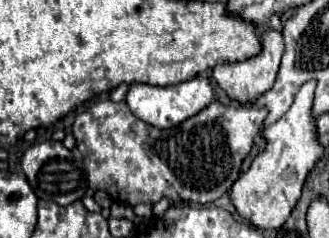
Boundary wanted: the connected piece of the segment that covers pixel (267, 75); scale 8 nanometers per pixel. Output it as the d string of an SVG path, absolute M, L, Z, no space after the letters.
M268 31L262 35L262 51L252 57L246 59L242 63L224 63L224 65L216 65L212 71L212 77L216 81L216 85L232 99L238 101L240 105L252 105L260 95L264 95L266 91L272 89L278 69L280 69L280 61L284 55L284 39L280 31Z

